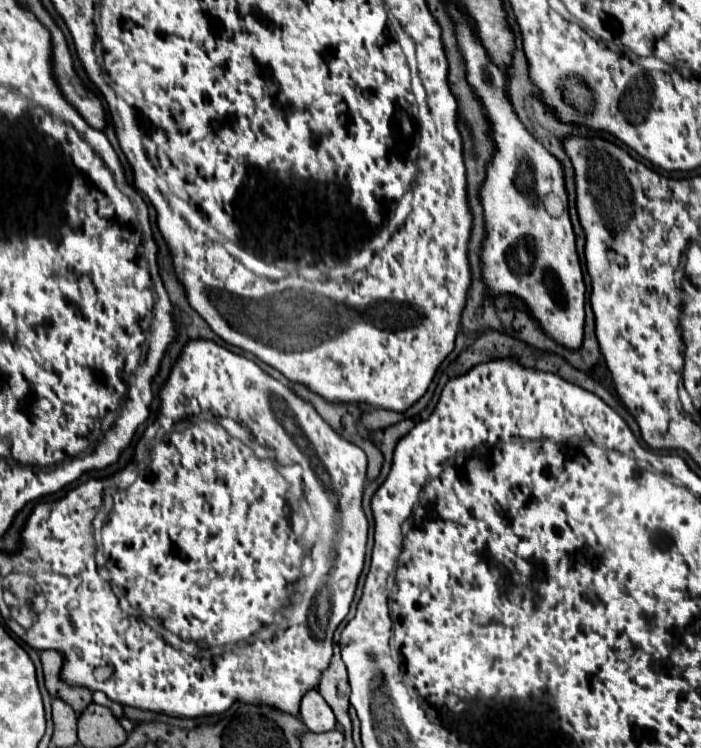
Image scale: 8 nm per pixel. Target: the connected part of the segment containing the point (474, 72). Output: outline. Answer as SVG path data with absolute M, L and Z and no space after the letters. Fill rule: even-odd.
M449 5L449 15L457 27L457 41L467 65L467 81L485 107L497 145L497 153L487 167L487 179L481 187L487 223L487 239L481 251L483 281L493 297L499 293L521 297L549 337L569 349L577 349L583 341L585 283L567 211L563 167L519 121L507 97L507 79L503 71L487 59L485 49L471 29L471 21L465 19L455 5ZM549 193L555 193L565 205L559 217L549 215L545 209L543 201Z

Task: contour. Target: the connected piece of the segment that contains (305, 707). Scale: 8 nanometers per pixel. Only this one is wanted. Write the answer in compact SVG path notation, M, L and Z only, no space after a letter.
M309 691L301 701L301 719L309 731L329 731L335 727L335 715L317 691Z

